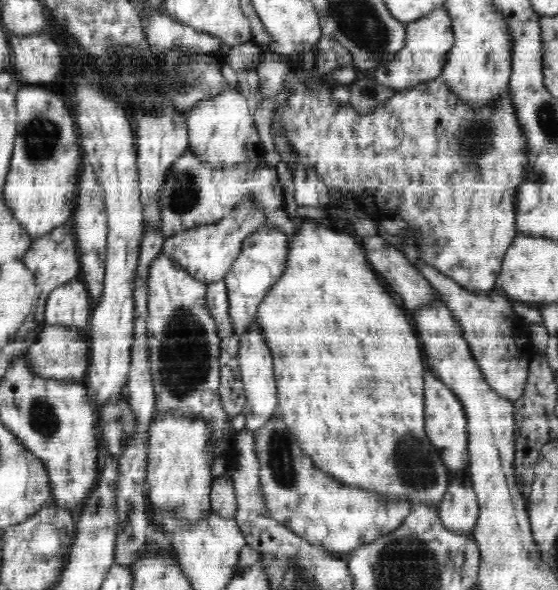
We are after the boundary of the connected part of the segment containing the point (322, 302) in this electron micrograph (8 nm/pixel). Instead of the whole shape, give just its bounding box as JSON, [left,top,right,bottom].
[255,220,451,507]

